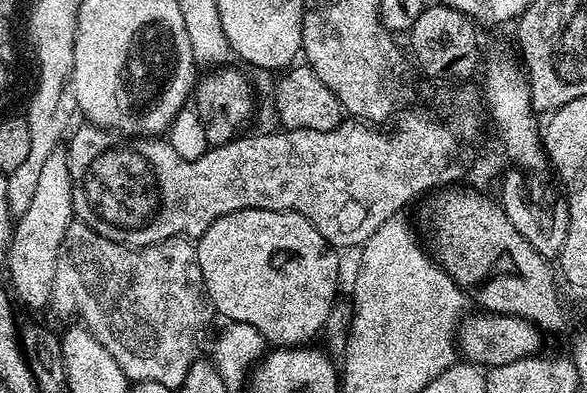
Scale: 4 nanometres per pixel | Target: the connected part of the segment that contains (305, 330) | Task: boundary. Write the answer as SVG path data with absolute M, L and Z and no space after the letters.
M241 209L235 213L218 217L208 227L208 231L204 231L196 241L196 264L200 281L213 312L215 309L216 312L223 313L227 322L250 324L274 347L302 347L313 342L310 340L323 332L323 325L328 317L329 309L336 302L334 292L338 289L338 261L334 258L334 253L335 250L332 246L323 239L320 231L316 231L316 227L312 227L312 223L308 219L304 219L304 215L289 211L272 211L271 209Z

